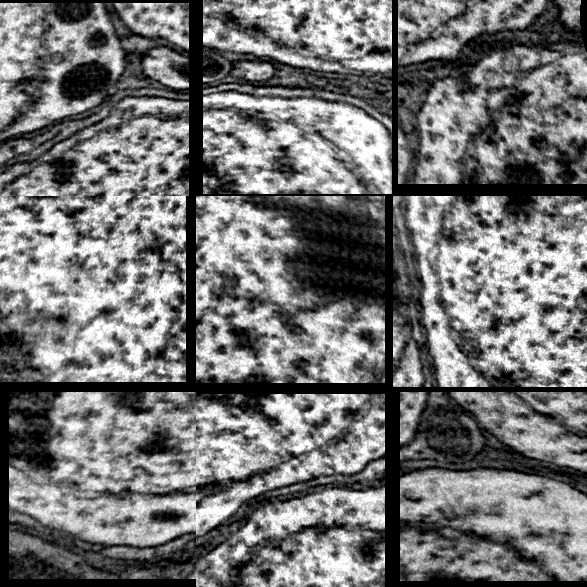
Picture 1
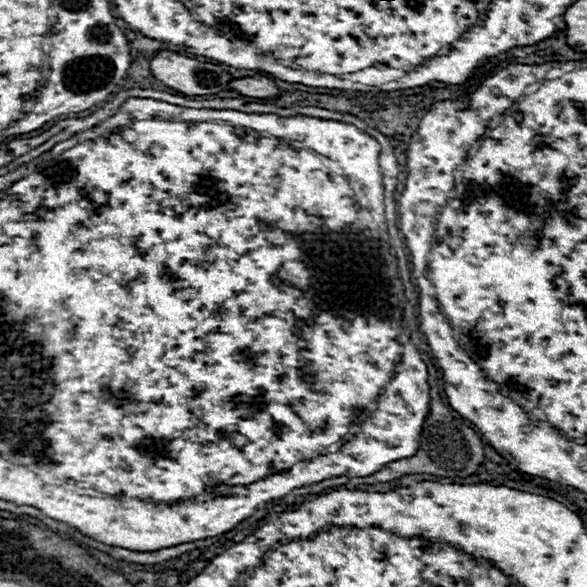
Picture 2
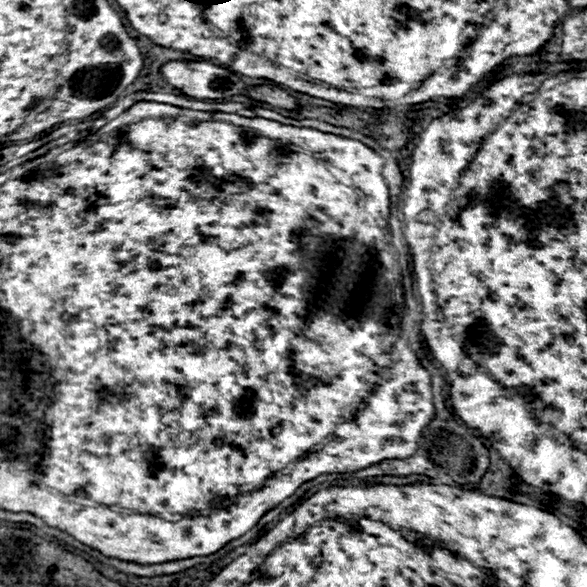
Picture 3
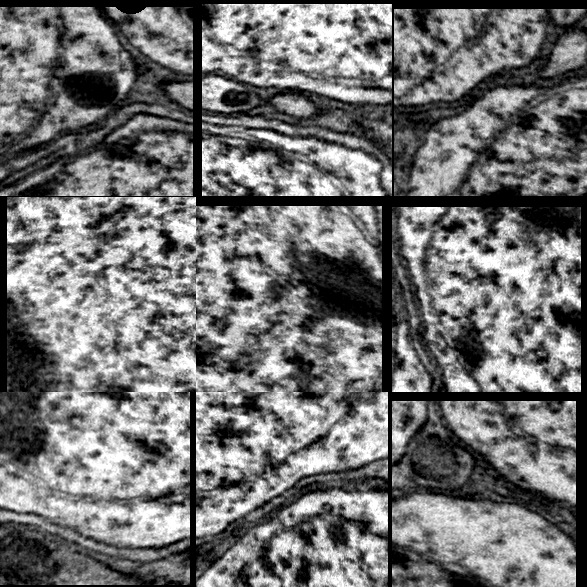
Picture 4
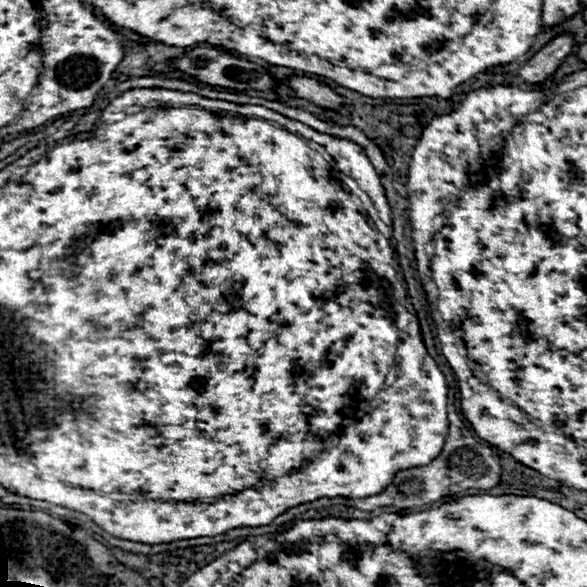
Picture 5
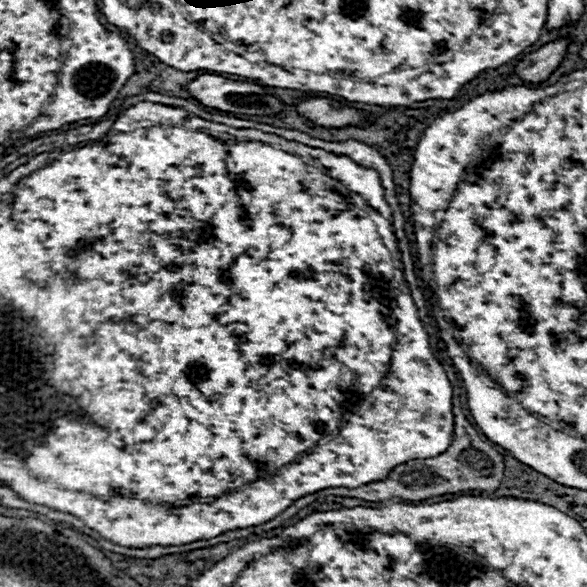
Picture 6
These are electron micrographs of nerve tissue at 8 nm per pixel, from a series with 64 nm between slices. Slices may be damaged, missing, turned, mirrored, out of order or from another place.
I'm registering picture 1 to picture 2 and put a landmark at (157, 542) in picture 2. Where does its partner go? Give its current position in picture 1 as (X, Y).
(158, 536)

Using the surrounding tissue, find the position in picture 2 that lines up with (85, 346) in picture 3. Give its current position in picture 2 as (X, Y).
(87, 348)

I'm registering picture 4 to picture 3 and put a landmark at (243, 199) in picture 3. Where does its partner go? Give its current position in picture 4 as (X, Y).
(241, 214)

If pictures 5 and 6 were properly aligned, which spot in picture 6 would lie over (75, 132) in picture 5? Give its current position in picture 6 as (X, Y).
(85, 138)

